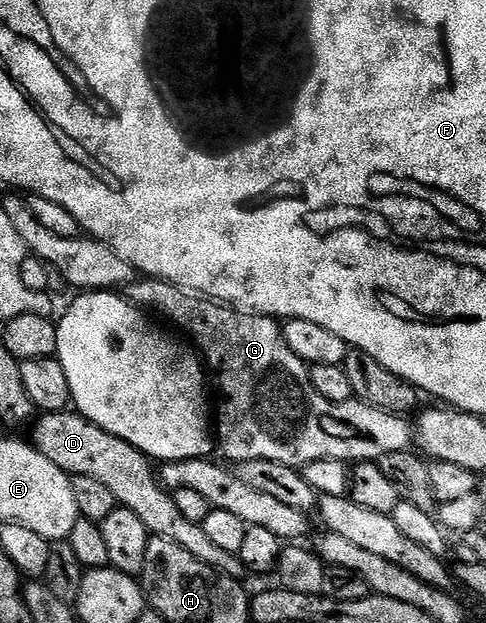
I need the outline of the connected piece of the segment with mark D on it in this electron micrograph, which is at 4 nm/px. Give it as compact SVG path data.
M76 411L47 412L33 424L33 427L33 446L56 464L61 471L71 477L88 476L100 481L111 490L119 506L132 509L132 513L136 513L136 517L144 521L151 536L172 541L180 545L180 549L188 549L188 553L192 553L209 567L218 569L223 566L221 564L224 562L222 550L212 545L212 541L208 541L202 526L188 521L178 512L173 494L160 486L155 468L154 471L150 468L151 460L141 451L128 445L122 438L116 438L96 424L88 422Z

